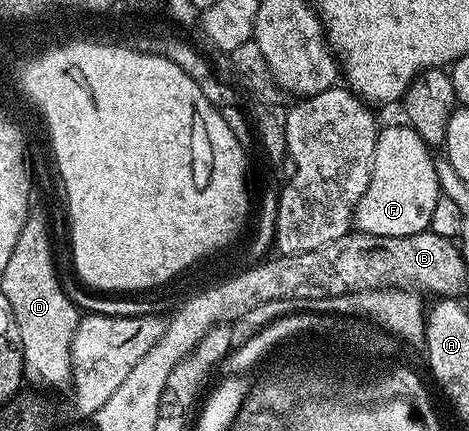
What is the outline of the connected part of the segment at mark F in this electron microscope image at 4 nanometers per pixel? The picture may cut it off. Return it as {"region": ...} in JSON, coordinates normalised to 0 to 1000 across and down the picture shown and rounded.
{"region":[[[864,283],[832,288],[806,309],[791,418],[757,478],[753,527],[789,545],[878,545],[915,531],[921,487],[938,439],[930,413],[928,364],[887,302]]]}

